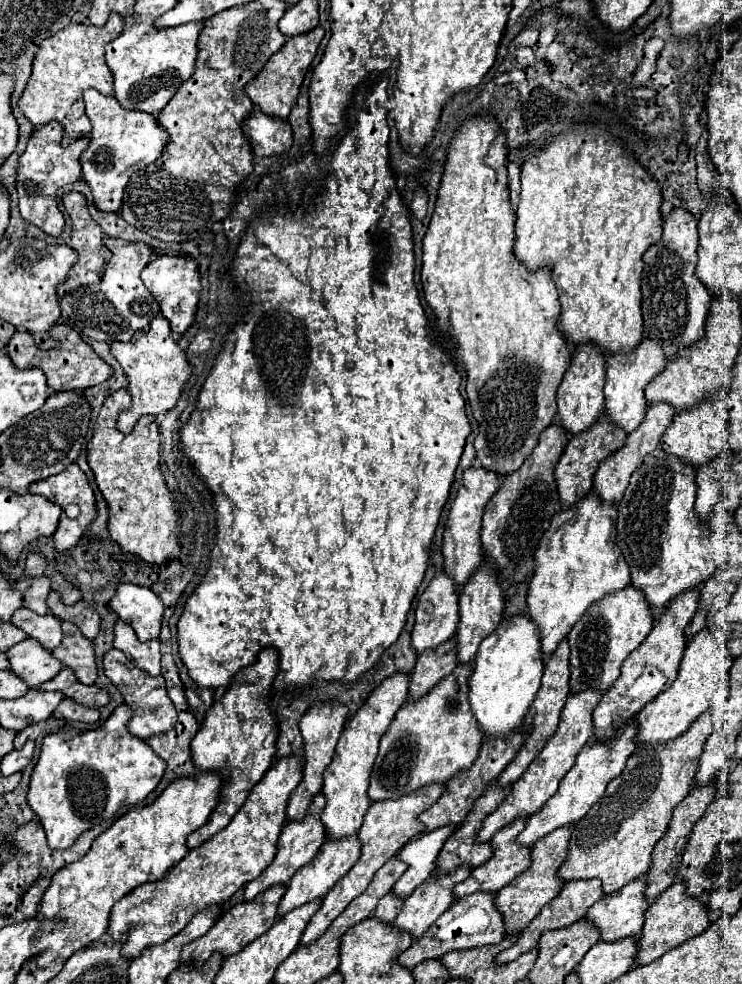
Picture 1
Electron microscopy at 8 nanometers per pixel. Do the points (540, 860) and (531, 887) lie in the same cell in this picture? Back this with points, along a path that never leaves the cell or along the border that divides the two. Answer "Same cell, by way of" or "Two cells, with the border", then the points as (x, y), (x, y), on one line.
Same cell, by way of (535, 874)

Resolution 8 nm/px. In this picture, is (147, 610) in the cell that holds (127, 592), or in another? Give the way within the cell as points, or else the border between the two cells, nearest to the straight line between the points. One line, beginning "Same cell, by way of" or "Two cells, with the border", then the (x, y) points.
Same cell, by way of (139, 597)

